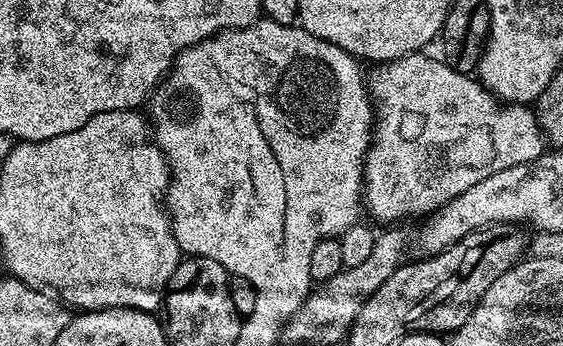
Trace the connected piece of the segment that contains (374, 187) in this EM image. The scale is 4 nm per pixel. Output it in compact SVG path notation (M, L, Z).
M423 51L411 52L409 56L403 56L397 60L386 60L375 65L373 72L369 71L366 76L368 94L372 97L374 109L374 127L372 130L372 142L368 146L368 153L364 155L364 186L362 189L362 204L373 216L373 221L381 220L381 225L396 226L400 220L408 220L411 216L430 214L443 204L449 204L458 194L470 190L474 182L482 182L482 178L490 178L498 170L506 170L506 166L518 166L526 162L534 162L539 156L545 155L546 137L540 124L536 120L535 111L531 107L515 102L498 103L495 96L480 83L475 75L459 72L445 64L443 59L432 56L424 56Z

